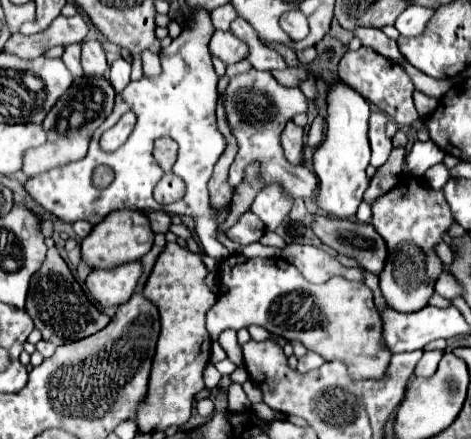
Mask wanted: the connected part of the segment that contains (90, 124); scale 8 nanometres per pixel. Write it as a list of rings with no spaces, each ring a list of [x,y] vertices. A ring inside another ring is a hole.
[[[75,77],[73,85],[65,91],[65,95],[61,95],[61,99],[55,103],[55,107],[47,113],[43,121],[47,143],[25,151],[21,171],[27,177],[33,177],[53,167],[61,167],[65,163],[83,159],[93,131],[105,121],[105,115],[109,115],[109,111],[113,109],[113,99],[115,91],[105,77]]]

